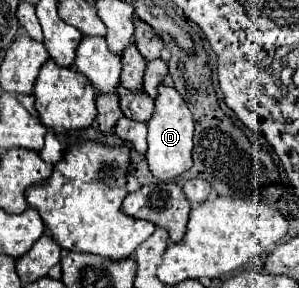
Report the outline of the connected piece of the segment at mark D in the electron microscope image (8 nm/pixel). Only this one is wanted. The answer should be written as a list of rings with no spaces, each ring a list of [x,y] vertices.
[[[158,87],[158,99],[156,99],[156,111],[152,119],[148,121],[148,151],[146,161],[154,177],[160,181],[172,181],[174,177],[186,173],[192,167],[192,135],[194,135],[194,121],[192,113],[186,105],[186,101],[180,97],[180,93],[172,87]]]

